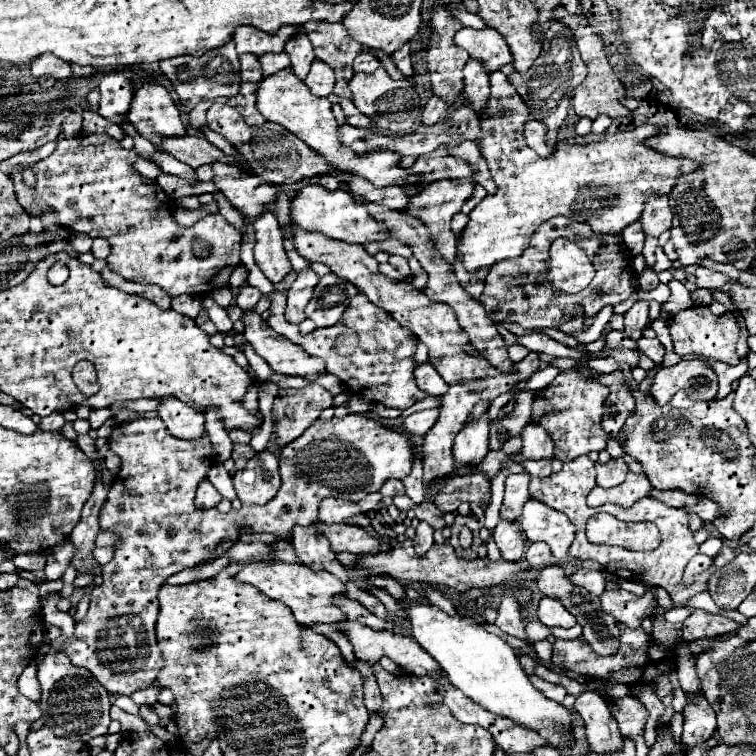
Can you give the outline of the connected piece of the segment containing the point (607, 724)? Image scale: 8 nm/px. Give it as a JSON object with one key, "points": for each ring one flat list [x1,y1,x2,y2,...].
{"points":[[589,691,577,697,575,709,585,721,587,743,591,751,605,755,623,749,623,739,617,729,617,721,609,711,607,701,599,693]]}

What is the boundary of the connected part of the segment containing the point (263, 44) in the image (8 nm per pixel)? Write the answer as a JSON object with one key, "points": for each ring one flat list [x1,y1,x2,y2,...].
{"points":[[241,25,239,29,235,29,233,41,237,45,237,53,253,53,261,57,265,53,281,53,285,49,285,43,297,33,299,33,299,27,291,27,291,25,285,25,275,35,269,35,255,27]]}

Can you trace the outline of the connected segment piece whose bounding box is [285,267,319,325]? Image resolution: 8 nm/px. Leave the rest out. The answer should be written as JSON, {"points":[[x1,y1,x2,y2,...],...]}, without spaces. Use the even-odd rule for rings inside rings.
{"points":[[311,267,297,273,297,279,293,281,291,289,287,291,285,317,289,323,299,325,301,321,305,321,305,307,307,307,309,299,313,297,317,283,319,283,319,275]]}

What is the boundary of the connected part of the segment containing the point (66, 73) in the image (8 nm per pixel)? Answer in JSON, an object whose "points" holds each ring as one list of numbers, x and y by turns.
{"points":[[43,53,37,59,31,61,31,73,33,77,43,77,43,75,53,75,57,79,67,79,71,77,71,67,69,63,65,63,63,59,51,55,51,53]]}

